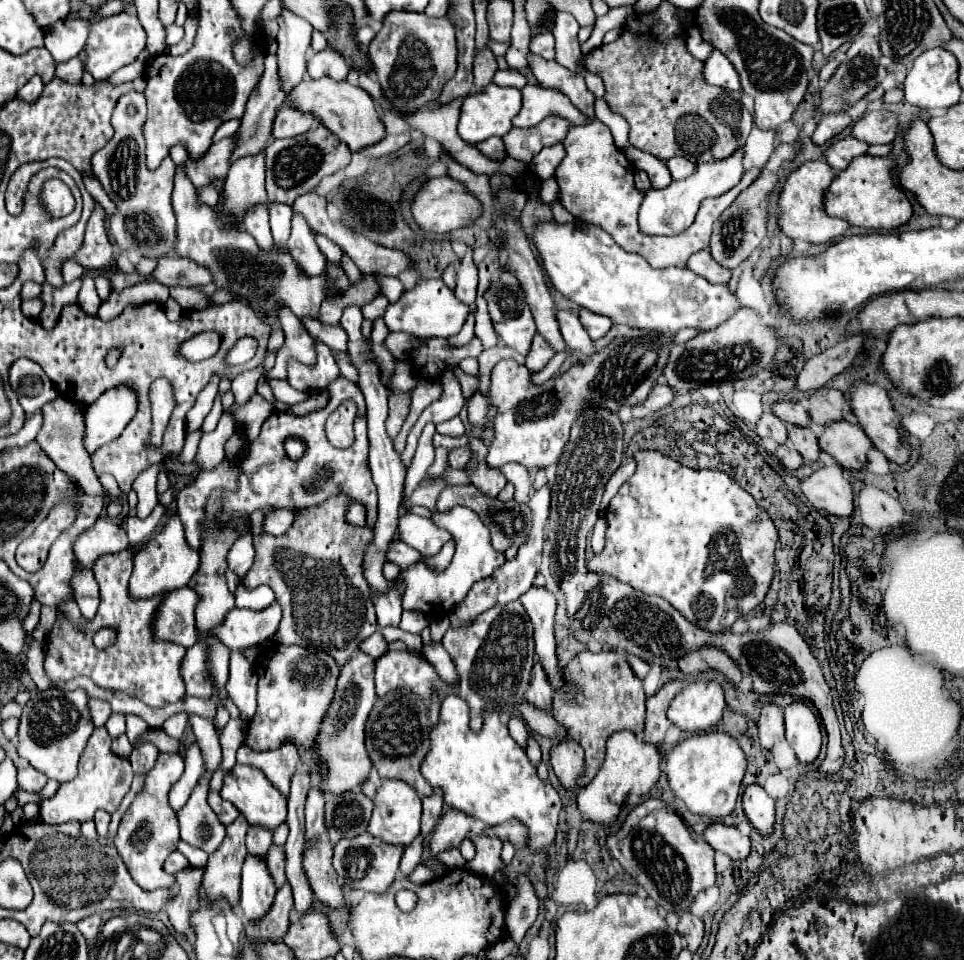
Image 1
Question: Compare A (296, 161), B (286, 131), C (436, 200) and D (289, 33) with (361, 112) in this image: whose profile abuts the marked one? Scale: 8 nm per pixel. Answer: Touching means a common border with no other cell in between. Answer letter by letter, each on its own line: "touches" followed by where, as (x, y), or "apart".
A: touches (335, 136)
B: touches (302, 111)
C: apart
D: touches (295, 84)

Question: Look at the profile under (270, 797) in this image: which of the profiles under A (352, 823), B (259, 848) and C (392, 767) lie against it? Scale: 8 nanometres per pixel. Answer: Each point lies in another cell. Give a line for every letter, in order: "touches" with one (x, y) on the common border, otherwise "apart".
A: apart
B: touches (261, 827)
C: apart

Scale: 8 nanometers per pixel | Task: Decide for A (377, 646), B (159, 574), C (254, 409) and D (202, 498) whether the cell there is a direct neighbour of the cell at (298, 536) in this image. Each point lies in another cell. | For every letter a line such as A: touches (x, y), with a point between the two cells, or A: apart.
A: touches (366, 638)
B: apart
C: apart
D: touches (327, 499)

